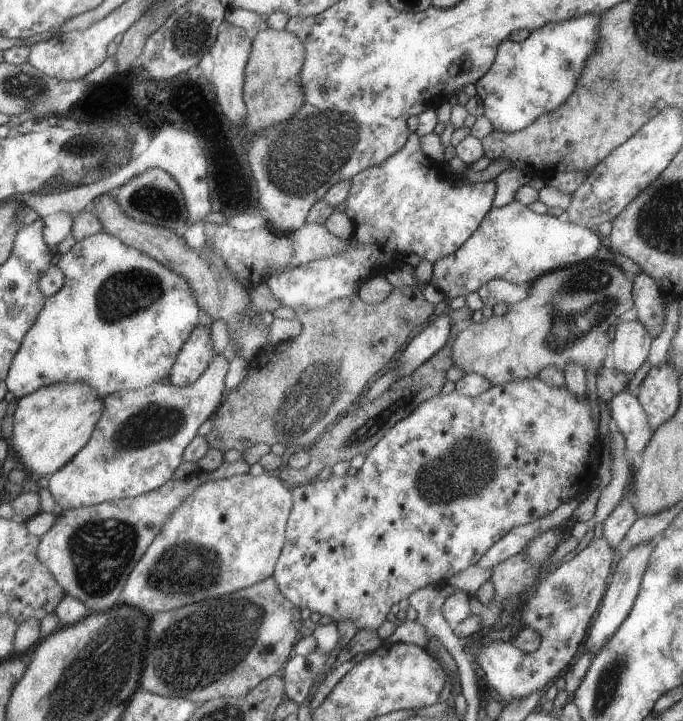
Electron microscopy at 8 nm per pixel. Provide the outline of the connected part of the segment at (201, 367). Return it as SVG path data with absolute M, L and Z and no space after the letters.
M200 324L180 349L178 361L171 369L170 382L174 386L190 386L207 372L216 356L218 353L213 348L211 328Z

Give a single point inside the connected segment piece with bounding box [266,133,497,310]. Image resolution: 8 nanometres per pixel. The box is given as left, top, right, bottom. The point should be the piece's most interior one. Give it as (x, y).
(407, 205)

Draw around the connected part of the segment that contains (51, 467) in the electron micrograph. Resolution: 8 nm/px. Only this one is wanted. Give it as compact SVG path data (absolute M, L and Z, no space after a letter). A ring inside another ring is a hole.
M56 382L50 386L39 388L36 392L23 396L12 416L7 430L11 430L12 437L8 440L9 448L18 456L20 465L26 468L26 472L33 479L48 478L49 475L66 466L79 454L80 450L91 440L102 416L104 400L100 398L99 391L94 386L88 386L88 382Z

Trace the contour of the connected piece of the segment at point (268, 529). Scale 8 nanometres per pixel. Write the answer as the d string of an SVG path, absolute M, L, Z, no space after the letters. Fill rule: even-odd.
M265 472L258 476L250 476L250 473L238 474L204 482L180 505L172 518L168 518L163 532L143 554L142 560L132 570L127 584L123 586L120 604L136 606L136 610L144 610L144 614L151 615L200 602L204 598L223 597L272 577L286 544L286 525L290 510L290 490L277 476L270 476L270 473Z

